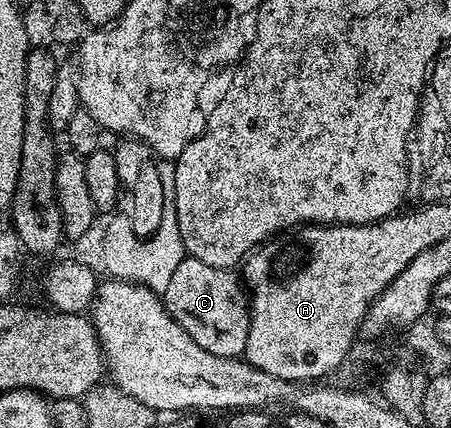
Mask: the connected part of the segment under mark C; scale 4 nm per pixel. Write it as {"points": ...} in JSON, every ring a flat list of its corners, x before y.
{"points":[[184,255,181,266,173,270,173,279,163,293,161,299,167,312,177,321,201,346,201,350,209,350,209,354,218,356,243,356,247,345,247,331,251,325,249,296,239,285,234,271,217,266,205,266,197,258]]}

